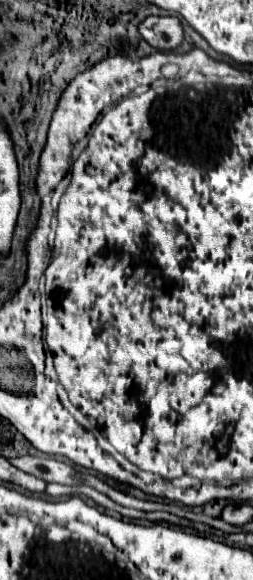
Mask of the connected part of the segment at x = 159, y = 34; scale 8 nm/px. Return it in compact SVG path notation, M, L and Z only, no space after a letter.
M148 16L140 24L140 34L158 50L174 50L184 40L184 28L176 16Z

